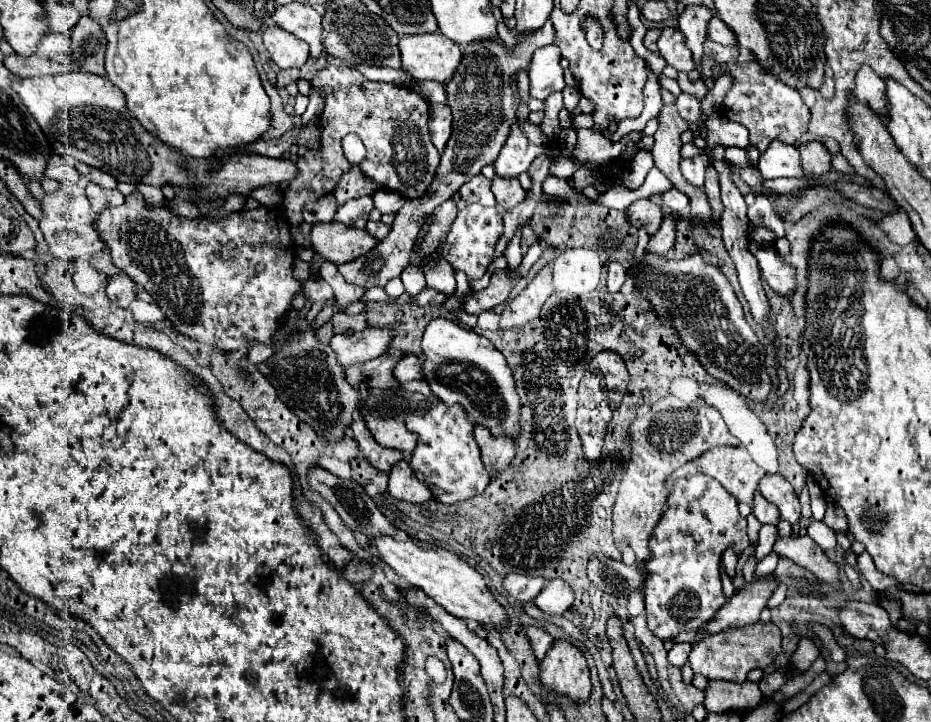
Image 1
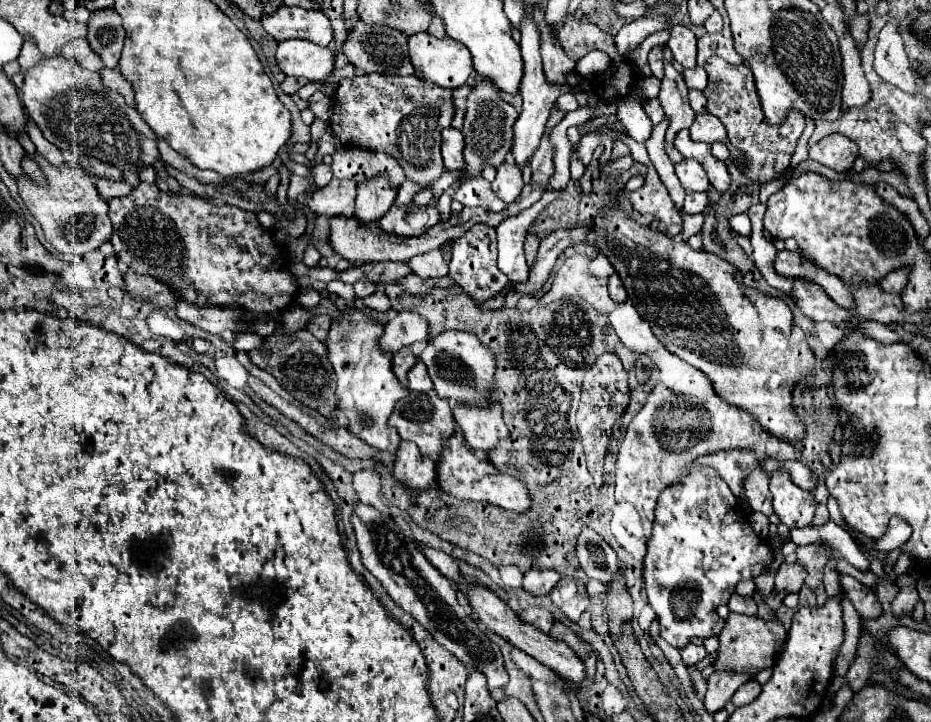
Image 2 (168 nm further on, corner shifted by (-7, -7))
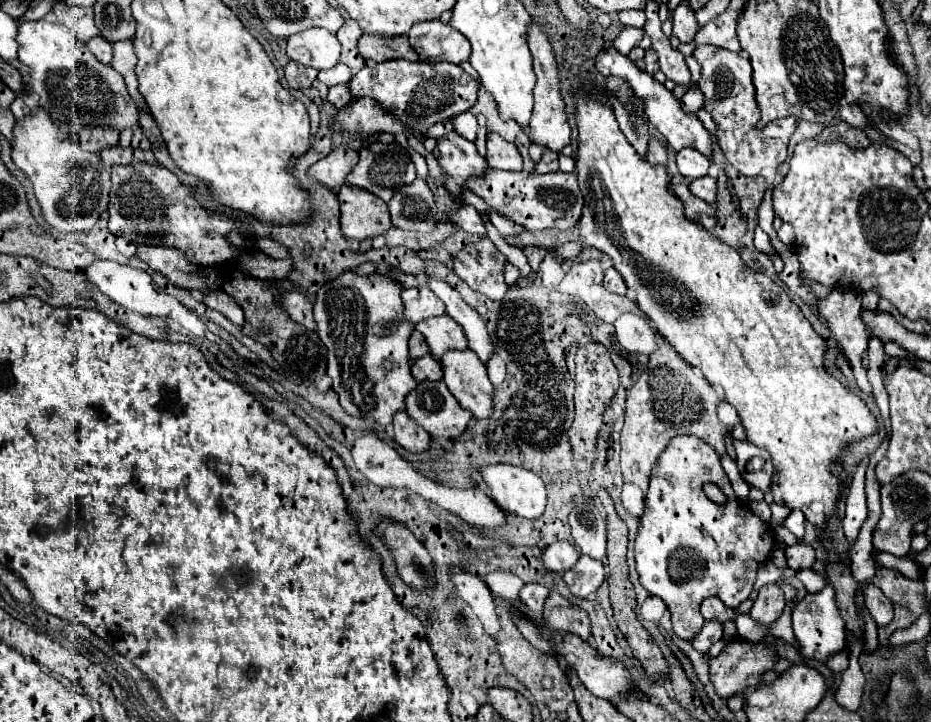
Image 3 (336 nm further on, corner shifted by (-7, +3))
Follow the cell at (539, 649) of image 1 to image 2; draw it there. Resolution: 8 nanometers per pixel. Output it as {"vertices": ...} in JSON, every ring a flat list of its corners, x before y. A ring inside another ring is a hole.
{"vertices":[[529,607,529,609,521,611,519,617,521,617,523,621,527,621,527,623,531,623,531,625,543,629,543,631,547,631,547,633,549,633,549,629,551,629,551,625,553,625,553,615,551,615,551,611,543,609,543,607]]}

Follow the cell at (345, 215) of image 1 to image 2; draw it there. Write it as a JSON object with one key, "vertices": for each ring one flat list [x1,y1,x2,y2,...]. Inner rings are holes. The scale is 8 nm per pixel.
{"vertices":[[377,175,369,181,357,185,357,199,355,199,355,217,363,223,379,221,383,213,393,205,397,197,397,189,389,183,387,175]]}

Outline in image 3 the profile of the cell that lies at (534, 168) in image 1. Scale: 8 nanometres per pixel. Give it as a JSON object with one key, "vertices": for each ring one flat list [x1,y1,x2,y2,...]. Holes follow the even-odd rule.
{"vertices":[[533,19,531,25,527,25,527,41,529,41,529,51,533,55,533,71,537,75,537,83,535,83,535,107,533,107,533,115,529,121,531,133,529,139,535,145,541,145,549,151,561,151,565,145,571,143,571,127,567,123,567,115,565,115,565,103,563,97,559,93,559,75,557,75,557,63,553,57,553,49,551,43,547,39,547,35,543,33,543,29,539,27,539,23]]}

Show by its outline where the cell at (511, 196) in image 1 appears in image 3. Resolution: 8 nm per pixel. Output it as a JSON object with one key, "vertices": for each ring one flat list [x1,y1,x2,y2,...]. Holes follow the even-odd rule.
{"vertices":[[497,133,487,135,487,163,491,169,507,169,507,171,523,169,523,157,517,151,517,147]]}

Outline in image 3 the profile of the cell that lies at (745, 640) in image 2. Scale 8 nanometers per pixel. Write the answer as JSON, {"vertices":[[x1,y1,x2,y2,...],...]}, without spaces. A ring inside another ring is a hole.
{"vertices":[[765,585,759,589,759,595,749,611,749,617,759,625,771,625,775,623,785,607,785,595,779,589,779,585]]}

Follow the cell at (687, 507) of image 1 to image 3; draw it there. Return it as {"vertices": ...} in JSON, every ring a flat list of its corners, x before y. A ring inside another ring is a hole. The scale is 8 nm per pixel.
{"vertices":[[683,435,671,439,651,471,645,513,641,517,641,527,635,539,635,561,641,585,651,595,661,597,671,611,675,635,689,641,701,631,705,621,699,613,699,605,709,595,717,595,727,607,737,607,741,601,745,601,753,591,755,571,761,563,765,563,765,559,769,559,773,545,775,537,771,527,753,515,749,507,743,507,735,497,715,449,699,437],[705,483,715,483,727,495,727,501,723,505,713,503,703,491]]}

